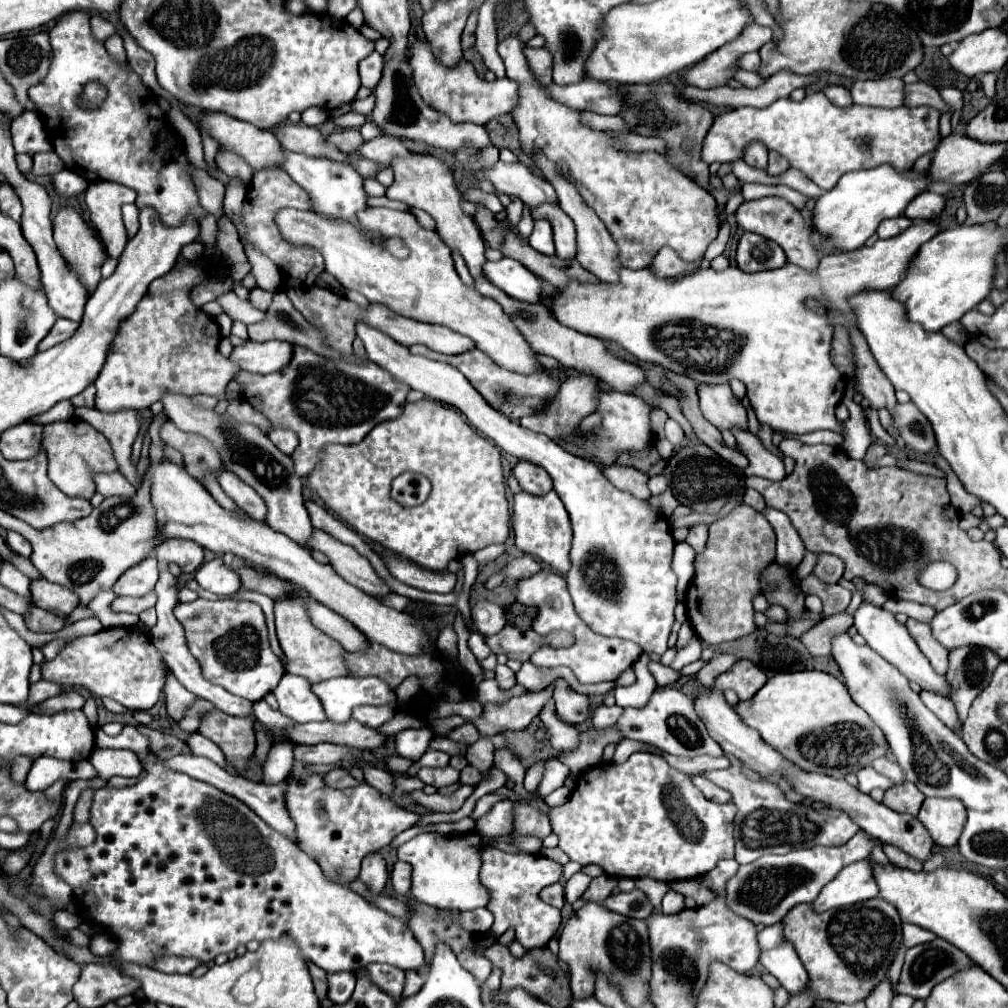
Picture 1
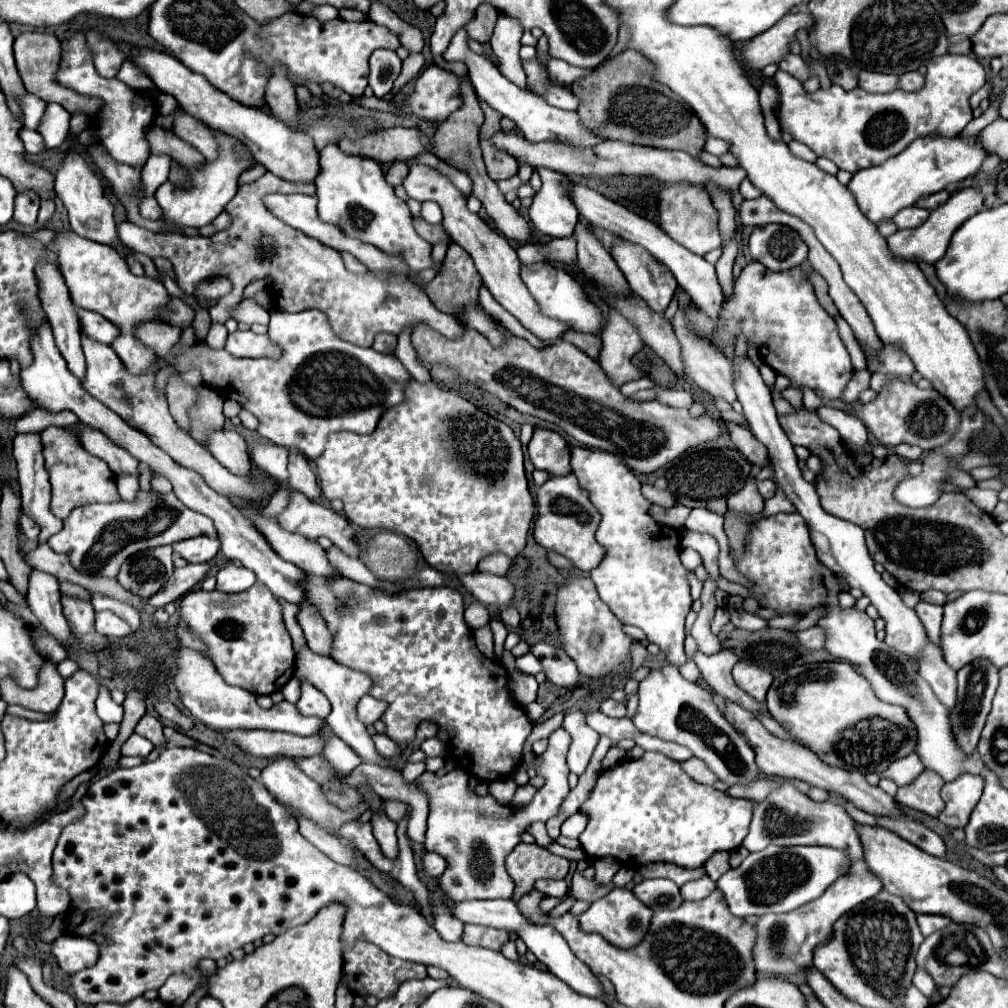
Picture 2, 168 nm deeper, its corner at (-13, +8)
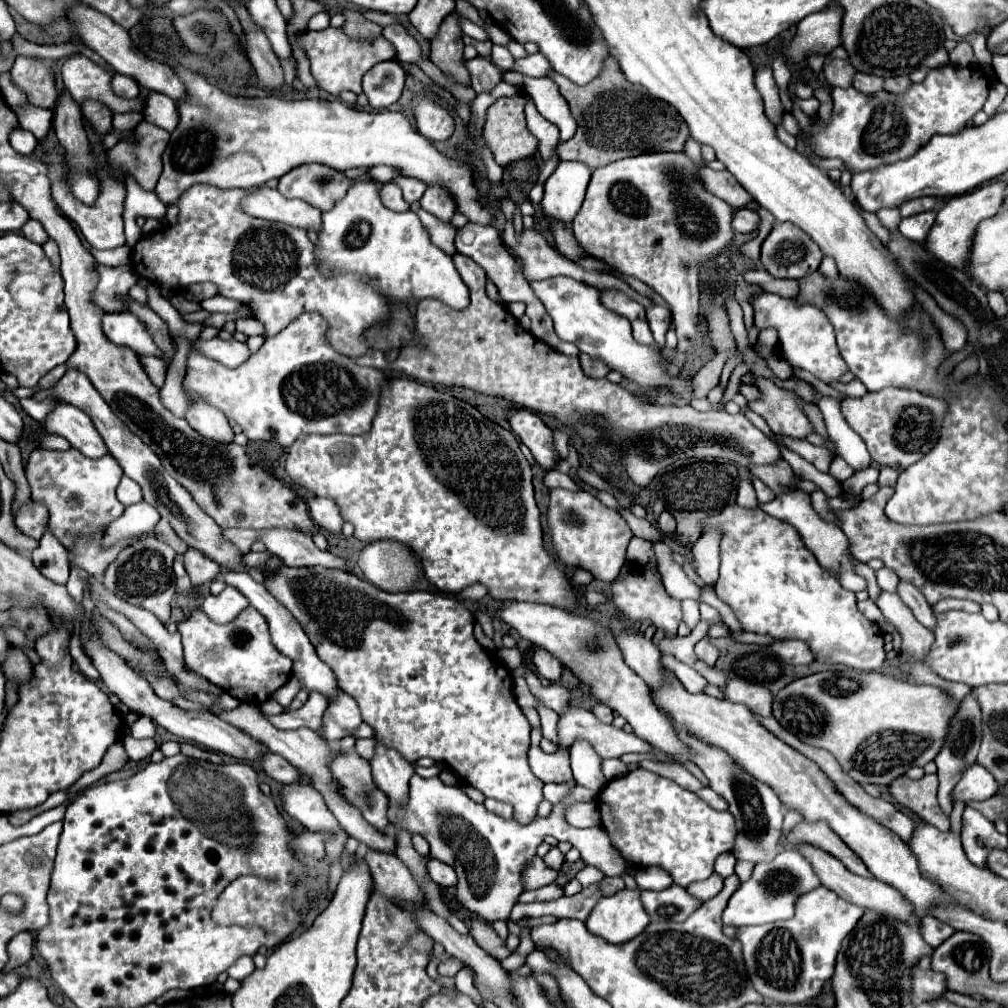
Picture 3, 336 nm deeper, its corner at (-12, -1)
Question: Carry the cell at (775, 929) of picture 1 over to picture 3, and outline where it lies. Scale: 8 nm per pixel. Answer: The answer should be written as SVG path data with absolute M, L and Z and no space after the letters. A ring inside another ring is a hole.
M819 886L817 890L813 890L813 892L809 892L809 894L799 896L797 906L795 906L795 916L793 916L791 920L785 920L785 922L773 922L773 924L767 924L767 926L743 926L743 928L739 928L739 936L737 936L737 940L743 944L743 958L745 958L747 974L749 974L749 978L751 978L751 982L753 982L755 990L757 990L763 998L769 998L769 1002L779 1002L779 1004L805 1004L807 1000L815 998L815 996L821 992L823 984L825 984L825 982L831 978L831 974L833 974L835 956L837 956L837 952L839 952L839 948L841 948L843 938L853 930L853 926L857 924L857 920L863 916L863 912L865 912L865 910L863 910L861 906L851 906L851 902L843 902L843 898L839 898L833 890L827 890L827 888ZM787 934L789 934L789 938L795 942L795 948L797 948L797 954L799 954L799 958L797 958L797 960L789 960L789 958L787 958L787 954L789 954L789 938L787 938Z

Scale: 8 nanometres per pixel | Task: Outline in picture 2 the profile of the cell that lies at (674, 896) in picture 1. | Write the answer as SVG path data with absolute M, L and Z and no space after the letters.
M704 875L696 881L688 881L684 887L680 887L680 893L686 901L698 901L698 899L708 897L714 889L716 889L716 883L708 875Z

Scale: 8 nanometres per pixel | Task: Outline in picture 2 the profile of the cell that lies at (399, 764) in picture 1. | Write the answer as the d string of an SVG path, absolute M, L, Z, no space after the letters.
M372 735L372 741L374 741L374 745L376 745L376 751L382 755L382 757L394 757L398 751L400 751L400 747L392 741L392 739L388 739L386 735Z

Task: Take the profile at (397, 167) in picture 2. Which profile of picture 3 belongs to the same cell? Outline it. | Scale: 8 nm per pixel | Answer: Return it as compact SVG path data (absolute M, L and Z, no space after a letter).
M387 182L381 186L381 200L387 208L395 210L395 212L403 212L409 208L409 204L403 200L399 186L395 186L393 182Z

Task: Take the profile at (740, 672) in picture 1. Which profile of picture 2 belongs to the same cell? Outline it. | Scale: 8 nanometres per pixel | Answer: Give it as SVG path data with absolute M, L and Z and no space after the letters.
M738 661L732 669L732 675L734 675L736 685L742 691L752 695L756 701L764 703L766 693L772 685L772 675L766 669L760 669L758 665L752 665L752 663L746 663L746 661Z

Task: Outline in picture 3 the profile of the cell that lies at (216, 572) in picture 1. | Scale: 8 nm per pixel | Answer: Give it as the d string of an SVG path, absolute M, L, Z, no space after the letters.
M225 586L225 590L217 596L209 594L201 604L205 614L219 624L231 622L247 606L249 606L247 598L243 598L243 594L239 594L239 590L235 590L233 586Z

